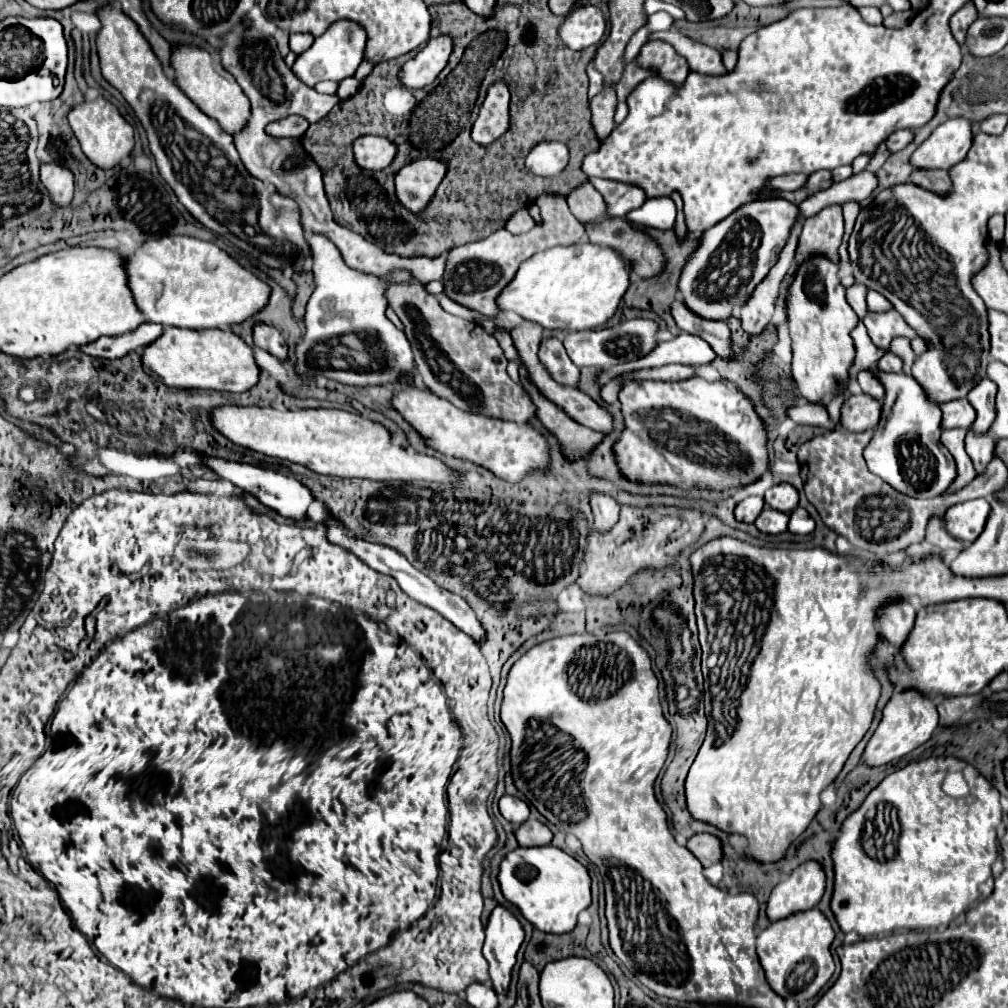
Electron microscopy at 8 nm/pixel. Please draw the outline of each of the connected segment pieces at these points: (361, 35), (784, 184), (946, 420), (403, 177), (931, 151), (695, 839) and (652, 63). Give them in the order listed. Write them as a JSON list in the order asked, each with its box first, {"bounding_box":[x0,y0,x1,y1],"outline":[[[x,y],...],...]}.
[{"bounding_box":[292,20,366,88],"outline":[[[336,20],[334,24],[330,24],[330,28],[318,36],[314,40],[314,44],[302,52],[294,66],[292,66],[292,72],[294,76],[304,82],[306,86],[314,88],[318,82],[322,80],[334,80],[334,82],[340,82],[348,76],[352,76],[358,68],[358,64],[362,62],[364,58],[364,50],[366,50],[366,30],[362,24],[354,22],[354,20]]]},{"bounding_box":[766,173,806,190],"outline":[[[795,173],[786,174],[786,176],[774,176],[772,180],[770,180],[770,178],[766,180],[766,184],[776,190],[796,190],[796,188],[800,188],[804,182],[806,182],[806,176]]]},{"bounding_box":[940,398,974,430],"outline":[[[966,398],[940,404],[940,408],[942,408],[942,430],[950,430],[950,428],[966,430],[974,422],[974,408]]]},{"bounding_box":[396,158,448,212],"outline":[[[420,158],[396,174],[396,196],[410,210],[420,212],[446,176],[448,164],[436,158]]]},{"bounding_box":[912,118,974,170],"outline":[[[950,118],[940,124],[926,142],[912,154],[912,164],[916,168],[942,168],[948,170],[960,162],[970,146],[974,136],[974,122],[968,118]]]},{"bounding_box":[686,832,722,868],"outline":[[[706,832],[694,834],[694,836],[688,840],[686,848],[702,862],[704,868],[710,866],[710,864],[720,862],[720,858],[722,858],[722,842],[720,842],[720,838],[714,836],[714,834],[706,834]]]},{"bounding_box":[636,44,690,88],"outline":[[[644,44],[636,56],[636,64],[644,70],[652,70],[656,76],[678,88],[690,72],[686,60],[680,58],[670,44]]]}]

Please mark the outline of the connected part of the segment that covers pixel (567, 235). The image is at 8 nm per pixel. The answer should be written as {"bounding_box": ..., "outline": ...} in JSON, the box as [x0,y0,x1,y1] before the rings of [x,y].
{"bounding_box":[444,194,586,316],"outline":[[[542,194],[542,198],[538,200],[538,206],[540,206],[542,222],[536,224],[530,232],[512,236],[506,230],[498,230],[484,240],[470,242],[470,244],[450,250],[446,272],[444,272],[446,296],[472,308],[472,310],[478,310],[486,316],[496,316],[498,312],[502,312],[496,304],[498,296],[514,280],[514,276],[524,260],[532,258],[536,252],[542,252],[546,248],[560,246],[560,244],[576,244],[576,242],[584,240],[586,230],[568,210],[564,196]]]}

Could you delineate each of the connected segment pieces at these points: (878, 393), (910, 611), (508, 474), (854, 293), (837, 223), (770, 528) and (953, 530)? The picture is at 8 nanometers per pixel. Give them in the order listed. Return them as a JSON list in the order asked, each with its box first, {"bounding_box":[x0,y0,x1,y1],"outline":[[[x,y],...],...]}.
[{"bounding_box":[858,370,884,400],"outline":[[[868,370],[860,372],[860,374],[858,374],[858,384],[860,384],[860,388],[862,388],[864,394],[868,394],[868,396],[872,396],[872,398],[876,398],[876,400],[882,400],[882,398],[884,398],[882,384],[878,384],[878,380],[874,380],[872,372],[868,372]]]},{"bounding_box":[878,602,916,658],"outline":[[[898,602],[890,604],[890,608],[882,608],[882,616],[878,616],[878,628],[882,636],[896,648],[896,658],[900,658],[900,650],[908,640],[908,634],[914,628],[916,620],[916,610],[908,602]]]},{"bounding_box":[392,378,548,482],"outline":[[[406,378],[400,380],[404,386],[392,398],[392,406],[428,440],[430,446],[442,454],[472,460],[506,482],[520,482],[534,468],[544,468],[548,464],[548,444],[546,438],[528,424],[502,422],[498,418],[486,418],[470,412],[462,412],[450,406],[446,400],[434,396],[428,390],[414,388]]]},{"bounding_box":[848,284,868,318],"outline":[[[852,284],[848,288],[848,300],[850,300],[850,306],[858,312],[860,318],[864,318],[868,314],[868,306],[866,306],[866,292],[868,288],[864,284]]]},{"bounding_box":[792,204,844,274],"outline":[[[840,204],[826,206],[816,216],[806,218],[798,240],[796,264],[792,266],[792,274],[796,266],[802,260],[806,260],[806,256],[810,256],[812,252],[822,252],[830,256],[830,260],[838,262],[838,244],[842,242],[842,234],[844,234],[844,218]]]},{"bounding_box":[754,504,788,534],"outline":[[[766,504],[762,514],[756,518],[754,524],[764,534],[780,534],[788,526],[788,514],[786,512],[776,512],[774,508],[768,508],[768,504]]]},{"bounding_box":[942,500,990,542],"outline":[[[968,500],[950,506],[942,522],[950,536],[962,542],[972,542],[980,536],[988,512],[990,512],[990,504],[986,500]]]}]

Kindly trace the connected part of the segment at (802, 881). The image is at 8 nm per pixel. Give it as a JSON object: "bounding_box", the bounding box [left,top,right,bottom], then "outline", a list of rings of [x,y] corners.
{"bounding_box":[766,860,826,920],"outline":[[[806,860],[772,890],[766,914],[770,920],[786,918],[796,910],[812,908],[826,890],[826,872],[820,862]]]}

